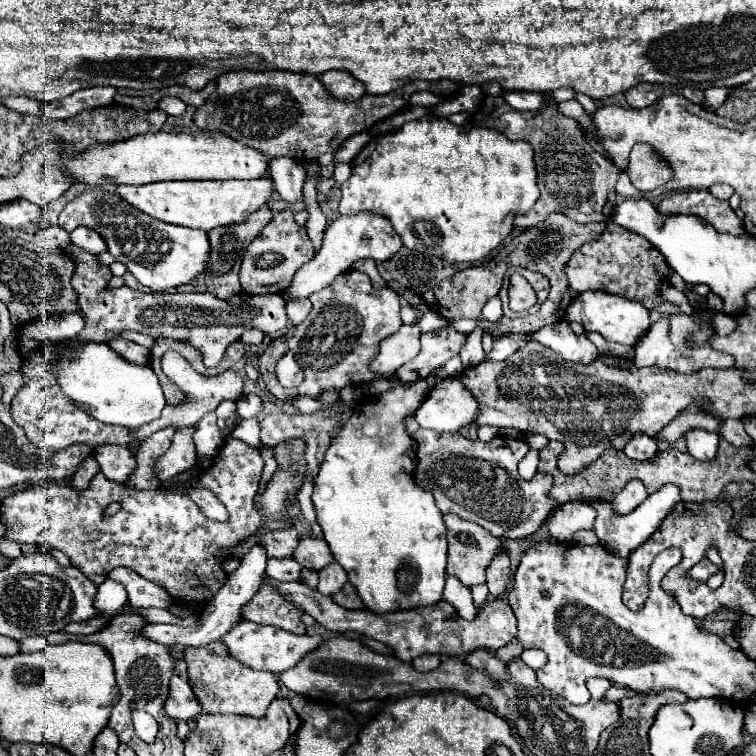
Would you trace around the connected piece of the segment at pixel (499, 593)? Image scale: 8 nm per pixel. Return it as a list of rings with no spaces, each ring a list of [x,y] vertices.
[[[504,552],[504,556],[496,558],[490,564],[486,574],[488,574],[486,584],[490,588],[490,596],[502,598],[508,590],[508,584],[510,584],[510,558],[508,558],[508,552]]]

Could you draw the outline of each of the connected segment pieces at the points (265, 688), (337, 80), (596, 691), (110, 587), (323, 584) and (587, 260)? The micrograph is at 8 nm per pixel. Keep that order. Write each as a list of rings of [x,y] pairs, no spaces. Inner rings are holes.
[[[214,642],[214,648],[212,646],[186,648],[184,660],[188,664],[190,686],[200,688],[198,690],[200,704],[204,712],[208,710],[208,714],[242,714],[242,716],[262,718],[270,702],[280,692],[276,676],[272,672],[252,670],[250,666],[236,662],[236,658],[228,654],[228,648],[222,642]],[[204,682],[206,682],[206,696],[204,696]]]
[[[330,70],[320,74],[320,80],[324,82],[326,90],[340,100],[360,100],[366,90],[364,84],[356,78],[352,78],[352,74],[348,72],[340,72],[340,70]]]
[[[590,678],[590,680],[588,680],[588,690],[590,690],[592,698],[602,698],[604,692],[606,692],[610,686],[612,686],[612,684],[610,684],[608,680],[604,680],[604,678]]]
[[[106,578],[98,586],[98,594],[94,598],[94,606],[98,610],[98,618],[102,618],[102,620],[114,618],[122,610],[124,604],[126,604],[124,586],[120,586],[118,582],[112,582],[110,578]]]
[[[330,564],[328,568],[320,570],[320,584],[318,584],[318,592],[324,596],[332,596],[336,594],[336,590],[340,590],[340,586],[346,584],[346,572],[340,564]]]
[[[608,222],[606,230],[596,240],[586,242],[578,250],[574,250],[572,258],[564,266],[564,274],[568,286],[578,294],[586,290],[622,294],[630,300],[642,302],[648,310],[654,310],[664,304],[660,300],[660,284],[668,280],[668,266],[664,256],[646,238],[624,230],[622,226],[616,226],[612,222]]]

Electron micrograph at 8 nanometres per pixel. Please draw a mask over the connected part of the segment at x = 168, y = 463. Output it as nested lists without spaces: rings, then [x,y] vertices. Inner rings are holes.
[[[195,426],[178,428],[172,446],[166,450],[164,456],[160,456],[154,464],[154,472],[160,482],[166,482],[174,478],[176,474],[182,474],[184,470],[194,466],[196,460],[196,449],[193,441]]]

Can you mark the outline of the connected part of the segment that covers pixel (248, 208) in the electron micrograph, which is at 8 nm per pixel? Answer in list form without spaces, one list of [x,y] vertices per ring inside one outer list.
[[[256,178],[256,180],[196,180],[196,182],[152,182],[142,186],[118,186],[116,194],[124,198],[130,206],[142,210],[144,214],[188,228],[200,230],[214,230],[218,226],[228,226],[234,222],[242,222],[260,206],[268,204],[272,194],[272,180],[270,178]]]

